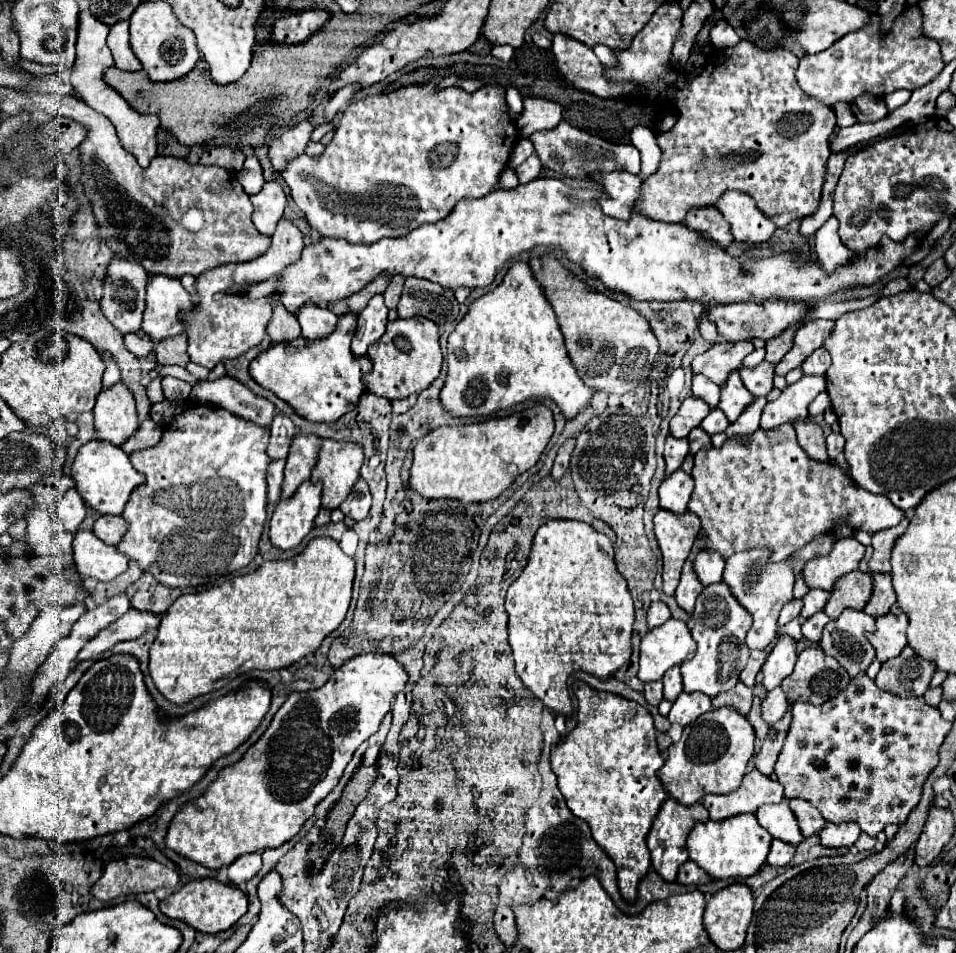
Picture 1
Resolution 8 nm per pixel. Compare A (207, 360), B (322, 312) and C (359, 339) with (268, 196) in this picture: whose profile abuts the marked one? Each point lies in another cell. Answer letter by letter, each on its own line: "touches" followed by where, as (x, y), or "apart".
A: touches (276, 225)
B: apart
C: apart

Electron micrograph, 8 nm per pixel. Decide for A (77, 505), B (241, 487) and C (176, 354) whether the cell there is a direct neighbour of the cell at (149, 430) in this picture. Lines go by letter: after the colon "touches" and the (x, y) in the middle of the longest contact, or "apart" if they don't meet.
A: apart
B: touches (152, 445)
C: apart

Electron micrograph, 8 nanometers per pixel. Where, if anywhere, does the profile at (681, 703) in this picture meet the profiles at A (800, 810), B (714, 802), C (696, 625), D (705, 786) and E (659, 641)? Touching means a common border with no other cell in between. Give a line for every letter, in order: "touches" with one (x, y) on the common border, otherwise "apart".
A: apart
B: apart
C: touches (698, 692)
D: touches (698, 717)
E: apart

